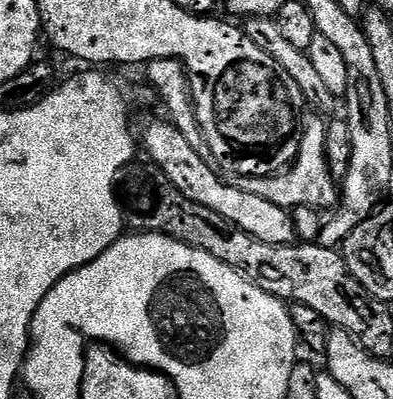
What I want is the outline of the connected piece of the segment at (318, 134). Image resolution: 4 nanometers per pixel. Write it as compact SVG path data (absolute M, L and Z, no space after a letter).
M306 115L305 125L301 131L299 154L296 160L276 176L229 176L228 183L245 190L250 194L257 194L268 202L273 202L286 210L297 207L311 207L316 210L332 209L339 200L339 184L331 178L331 172L325 159L327 158L327 130L326 121L320 115Z

